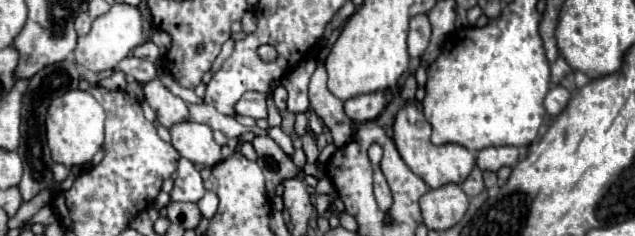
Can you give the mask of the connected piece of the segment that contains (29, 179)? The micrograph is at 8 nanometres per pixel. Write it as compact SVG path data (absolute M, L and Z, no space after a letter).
M62 60L52 66L46 66L44 70L40 70L38 74L34 74L30 78L28 92L24 94L24 100L22 100L22 128L20 128L22 140L20 140L20 148L18 148L18 156L24 162L24 176L18 184L18 190L24 198L24 202L28 202L30 198L34 198L38 192L42 192L44 188L48 188L54 182L54 178L52 178L54 160L46 146L46 128L44 128L46 110L48 110L48 104L52 98L58 98L58 94L78 88L78 80L80 80L80 74L72 60Z

